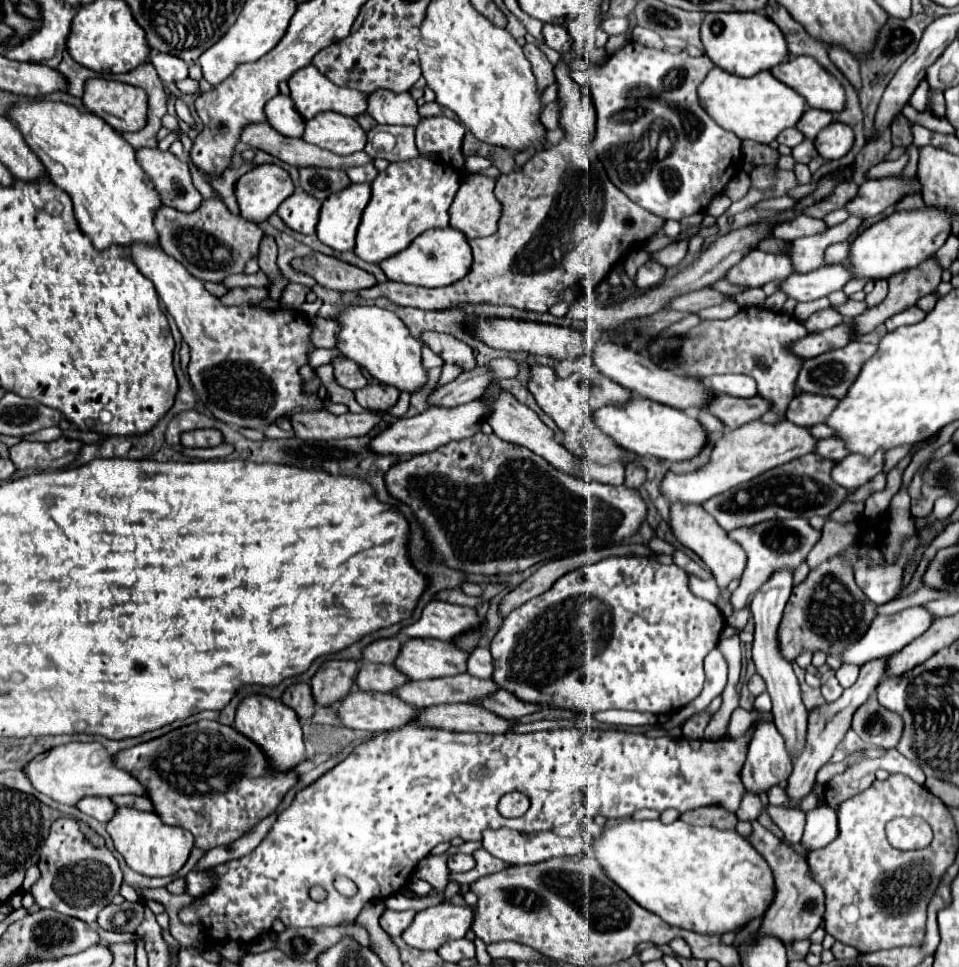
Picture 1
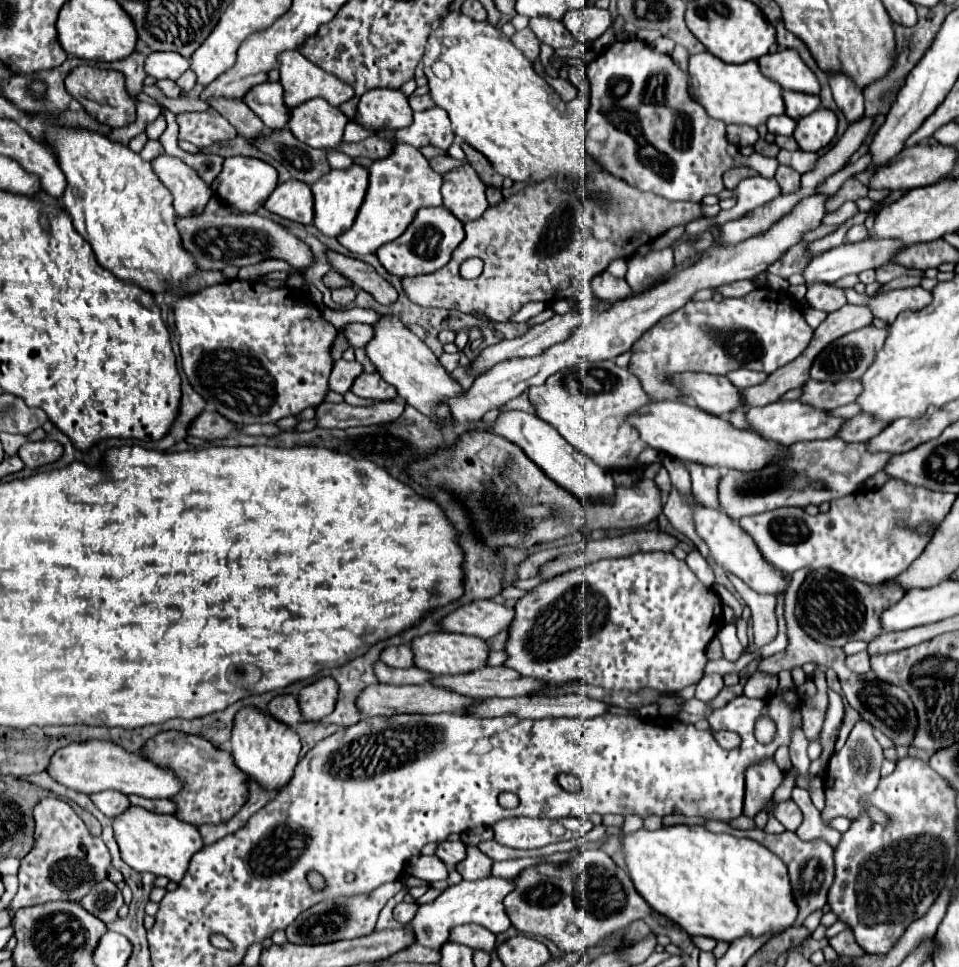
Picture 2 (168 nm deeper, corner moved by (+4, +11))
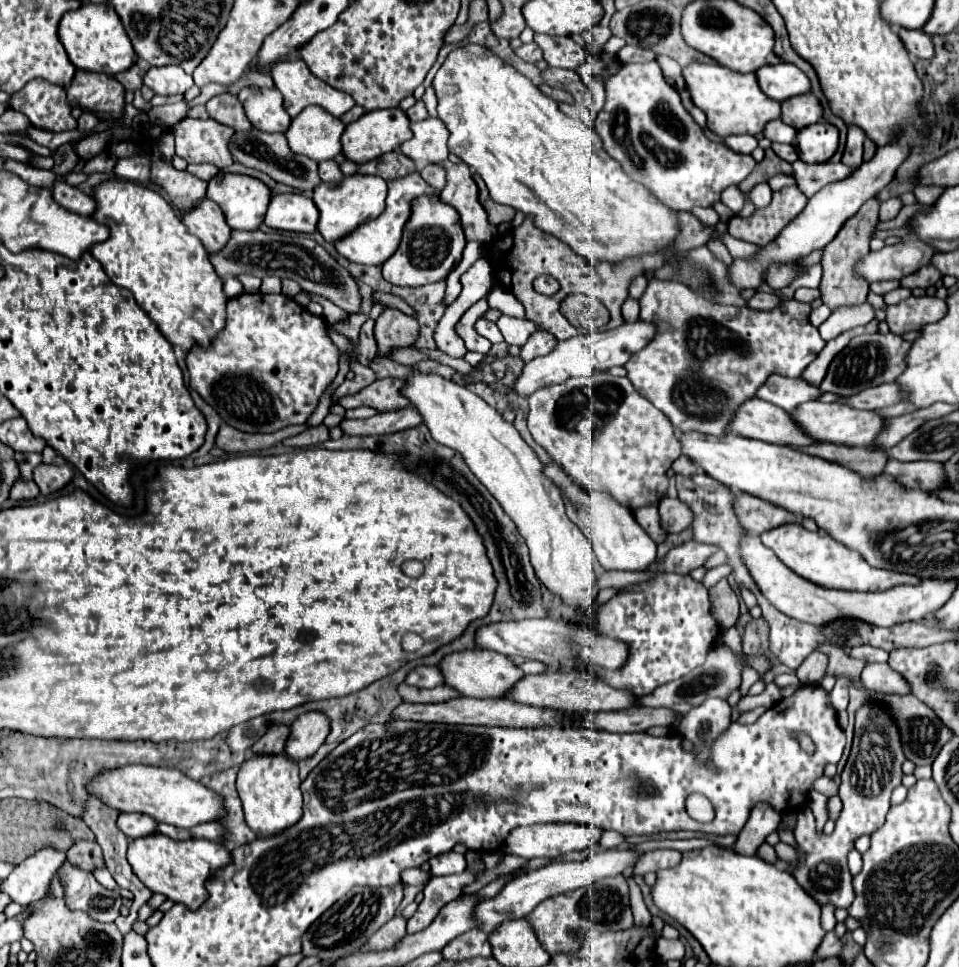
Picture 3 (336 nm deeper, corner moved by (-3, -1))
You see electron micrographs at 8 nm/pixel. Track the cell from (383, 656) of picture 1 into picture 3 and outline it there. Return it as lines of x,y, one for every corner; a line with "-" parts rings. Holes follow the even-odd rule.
420,665
418,669
412,669
408,675
406,675
406,683
408,685
414,685
414,687
436,687
436,685
442,685
442,673
438,671
438,667
426,667
426,665

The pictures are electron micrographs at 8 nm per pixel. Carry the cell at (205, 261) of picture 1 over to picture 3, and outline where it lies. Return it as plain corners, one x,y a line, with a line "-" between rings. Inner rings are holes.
232,231
230,241
214,255
210,255
210,263
214,265
220,279
232,275
254,275
254,277
268,277
276,275
280,279
288,277
294,279
298,285
302,285
304,291
318,293
322,297
328,297
334,305
344,309
346,313
358,313
360,309
360,295
358,285
352,279
352,275
336,263
328,255
324,247
320,247
316,241
306,237
296,237
288,233
264,233
264,231

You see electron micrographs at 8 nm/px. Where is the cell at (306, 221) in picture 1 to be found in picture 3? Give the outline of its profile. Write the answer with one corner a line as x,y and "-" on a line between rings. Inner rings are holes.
304,193
272,195
264,223
280,231
314,233
318,223
318,209

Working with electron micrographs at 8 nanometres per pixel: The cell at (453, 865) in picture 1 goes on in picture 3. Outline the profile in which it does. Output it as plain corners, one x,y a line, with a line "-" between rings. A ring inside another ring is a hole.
456,851
430,859
432,875
456,875
456,873
462,873
464,869
466,869
466,859
464,859
464,855
456,853

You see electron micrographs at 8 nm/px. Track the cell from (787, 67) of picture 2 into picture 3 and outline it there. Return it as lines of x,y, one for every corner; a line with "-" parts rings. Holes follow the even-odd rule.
778,63
778,65
764,65
756,71
760,89
776,101
786,101
788,97
796,97
802,93
810,93
812,85
810,79
790,63

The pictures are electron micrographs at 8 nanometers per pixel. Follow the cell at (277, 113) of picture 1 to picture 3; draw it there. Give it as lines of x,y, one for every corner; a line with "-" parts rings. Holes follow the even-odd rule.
244,87
238,93
250,123
266,133
286,133
292,119
284,109
282,93
278,89

